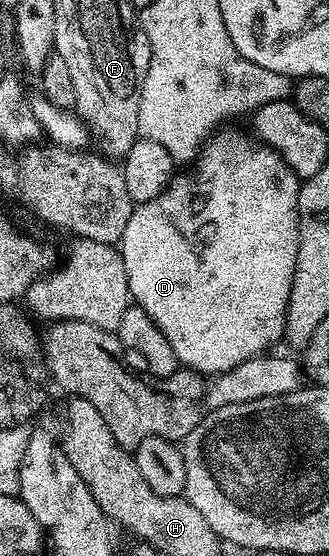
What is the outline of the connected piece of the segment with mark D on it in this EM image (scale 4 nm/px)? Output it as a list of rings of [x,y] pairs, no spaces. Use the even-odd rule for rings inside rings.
[[[221,127],[210,136],[201,146],[191,167],[186,173],[178,172],[169,180],[168,187],[155,199],[140,202],[134,208],[131,219],[127,219],[127,228],[123,231],[119,248],[121,258],[127,271],[130,298],[136,308],[142,309],[145,316],[152,321],[153,326],[160,331],[171,343],[171,351],[182,366],[188,367],[194,373],[202,375],[216,375],[231,371],[231,367],[239,367],[252,357],[262,356],[273,344],[279,342],[285,335],[285,316],[287,303],[291,295],[291,283],[295,275],[295,259],[299,251],[299,231],[297,230],[297,204],[302,182],[295,175],[295,171],[269,145],[263,145],[248,132],[240,133],[237,129]]]

